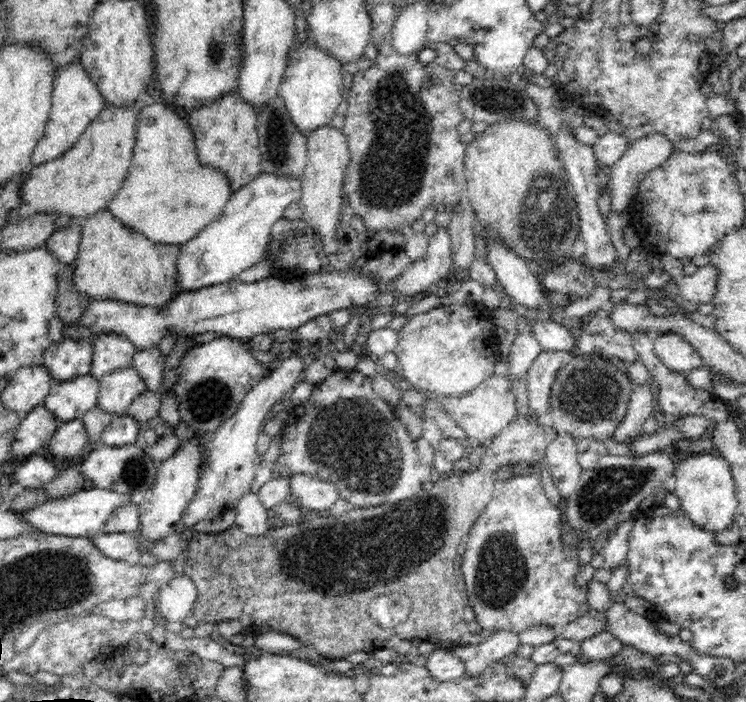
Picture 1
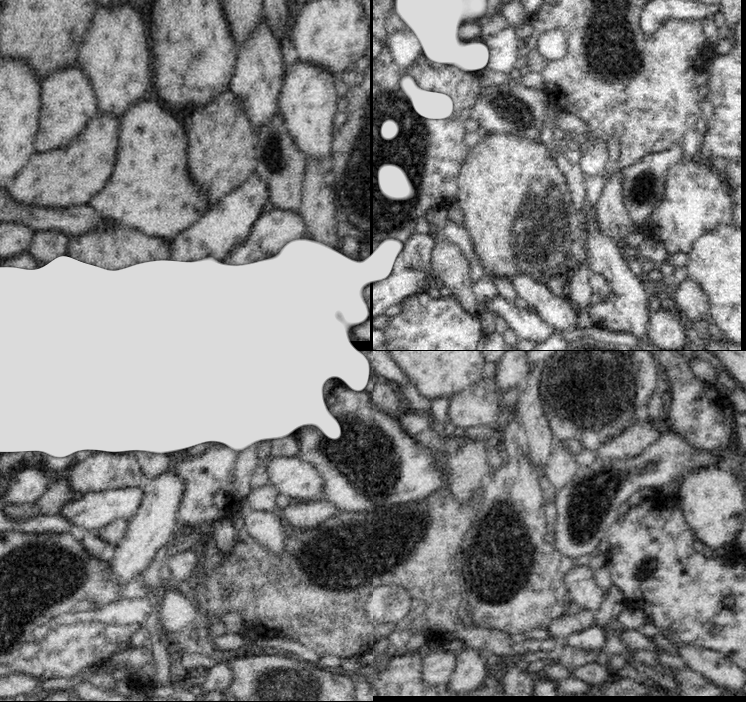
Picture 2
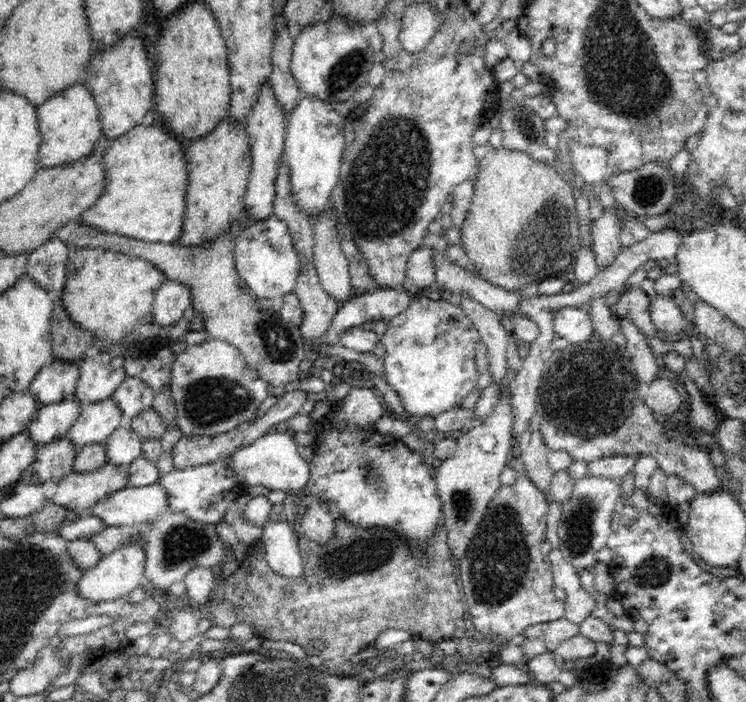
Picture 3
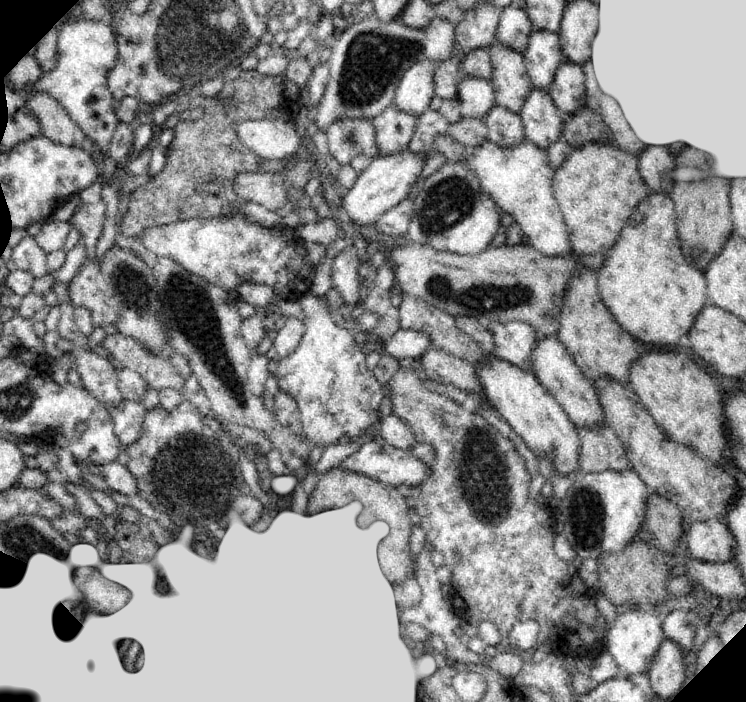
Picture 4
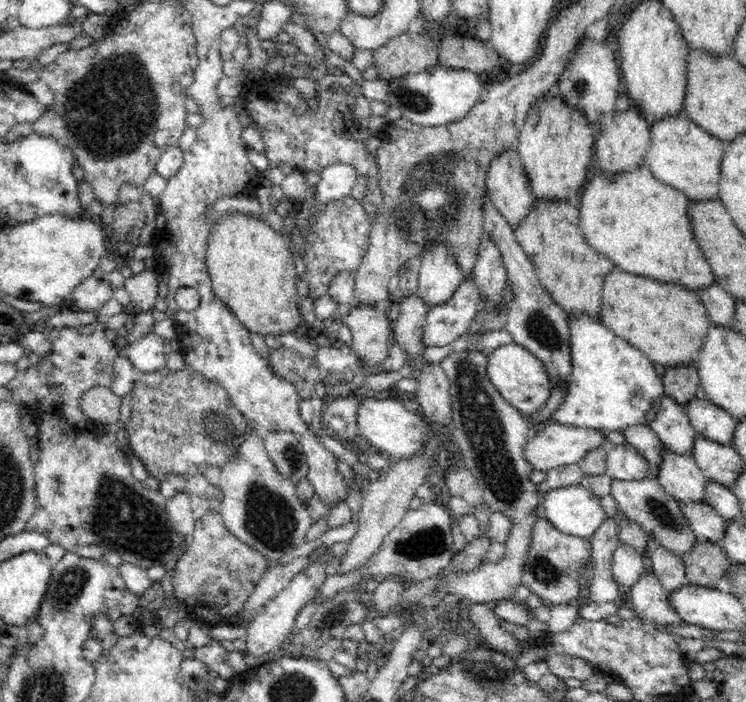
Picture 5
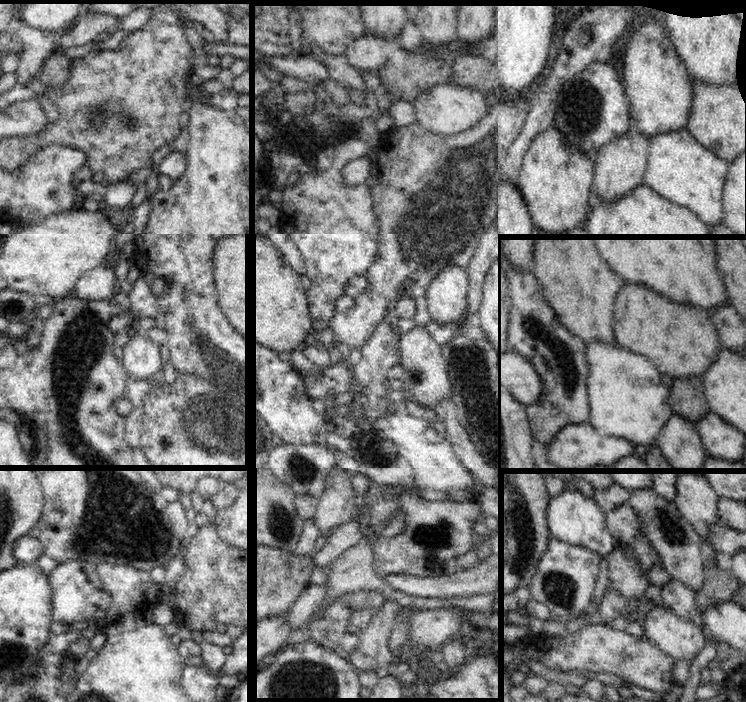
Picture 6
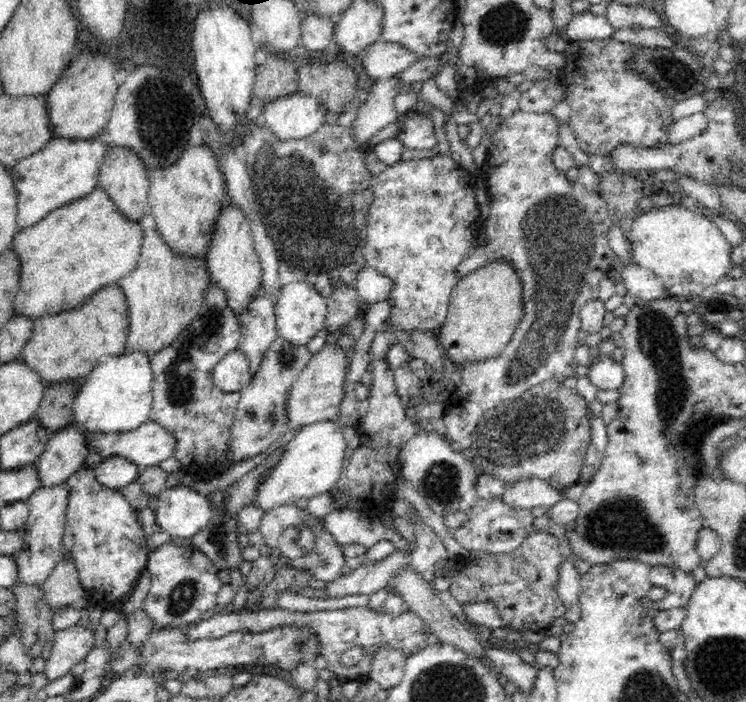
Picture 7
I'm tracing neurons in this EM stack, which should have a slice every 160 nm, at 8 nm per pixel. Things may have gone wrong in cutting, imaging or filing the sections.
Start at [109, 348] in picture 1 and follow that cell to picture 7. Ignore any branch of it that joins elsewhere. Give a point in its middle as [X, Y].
[67, 451]

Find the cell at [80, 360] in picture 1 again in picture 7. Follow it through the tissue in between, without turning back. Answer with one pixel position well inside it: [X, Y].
[23, 446]

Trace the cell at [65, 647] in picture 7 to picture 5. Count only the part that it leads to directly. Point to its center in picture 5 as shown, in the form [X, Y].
[650, 603]

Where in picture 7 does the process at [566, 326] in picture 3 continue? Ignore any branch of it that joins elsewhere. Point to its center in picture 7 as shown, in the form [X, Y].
[607, 373]

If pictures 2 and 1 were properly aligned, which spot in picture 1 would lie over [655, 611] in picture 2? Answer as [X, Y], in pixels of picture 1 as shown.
[656, 618]

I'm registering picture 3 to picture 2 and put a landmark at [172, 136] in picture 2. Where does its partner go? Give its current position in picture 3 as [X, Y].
[176, 147]

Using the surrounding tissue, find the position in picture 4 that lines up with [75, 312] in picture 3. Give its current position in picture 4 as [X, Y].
[609, 164]

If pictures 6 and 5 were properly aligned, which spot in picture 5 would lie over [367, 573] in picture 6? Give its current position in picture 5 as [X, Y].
[359, 577]

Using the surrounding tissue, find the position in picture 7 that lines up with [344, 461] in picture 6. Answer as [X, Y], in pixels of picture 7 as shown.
[408, 461]

